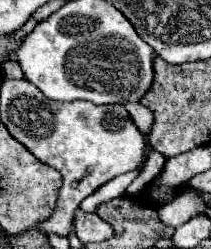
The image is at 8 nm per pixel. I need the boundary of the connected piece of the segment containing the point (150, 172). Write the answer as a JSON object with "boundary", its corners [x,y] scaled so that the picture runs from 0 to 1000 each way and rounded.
{"boundary":[[[697,574],[697,635],[668,695],[597,759],[592,783],[630,791],[673,771],[725,719],[758,699],[777,671],[782,631],[763,614],[735,606],[716,582]]]}

